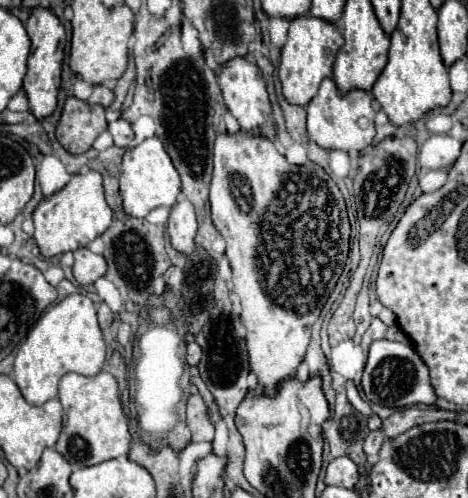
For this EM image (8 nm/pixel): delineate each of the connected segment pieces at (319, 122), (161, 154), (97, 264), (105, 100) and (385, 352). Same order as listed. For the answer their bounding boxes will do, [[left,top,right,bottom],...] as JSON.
[[307,78,375,152],[121,136,181,218],[73,248,107,286],[87,84,115,108],[361,340,437,408]]

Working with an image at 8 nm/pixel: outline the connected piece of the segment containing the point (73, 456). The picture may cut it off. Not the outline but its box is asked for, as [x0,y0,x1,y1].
[55,372,131,470]

